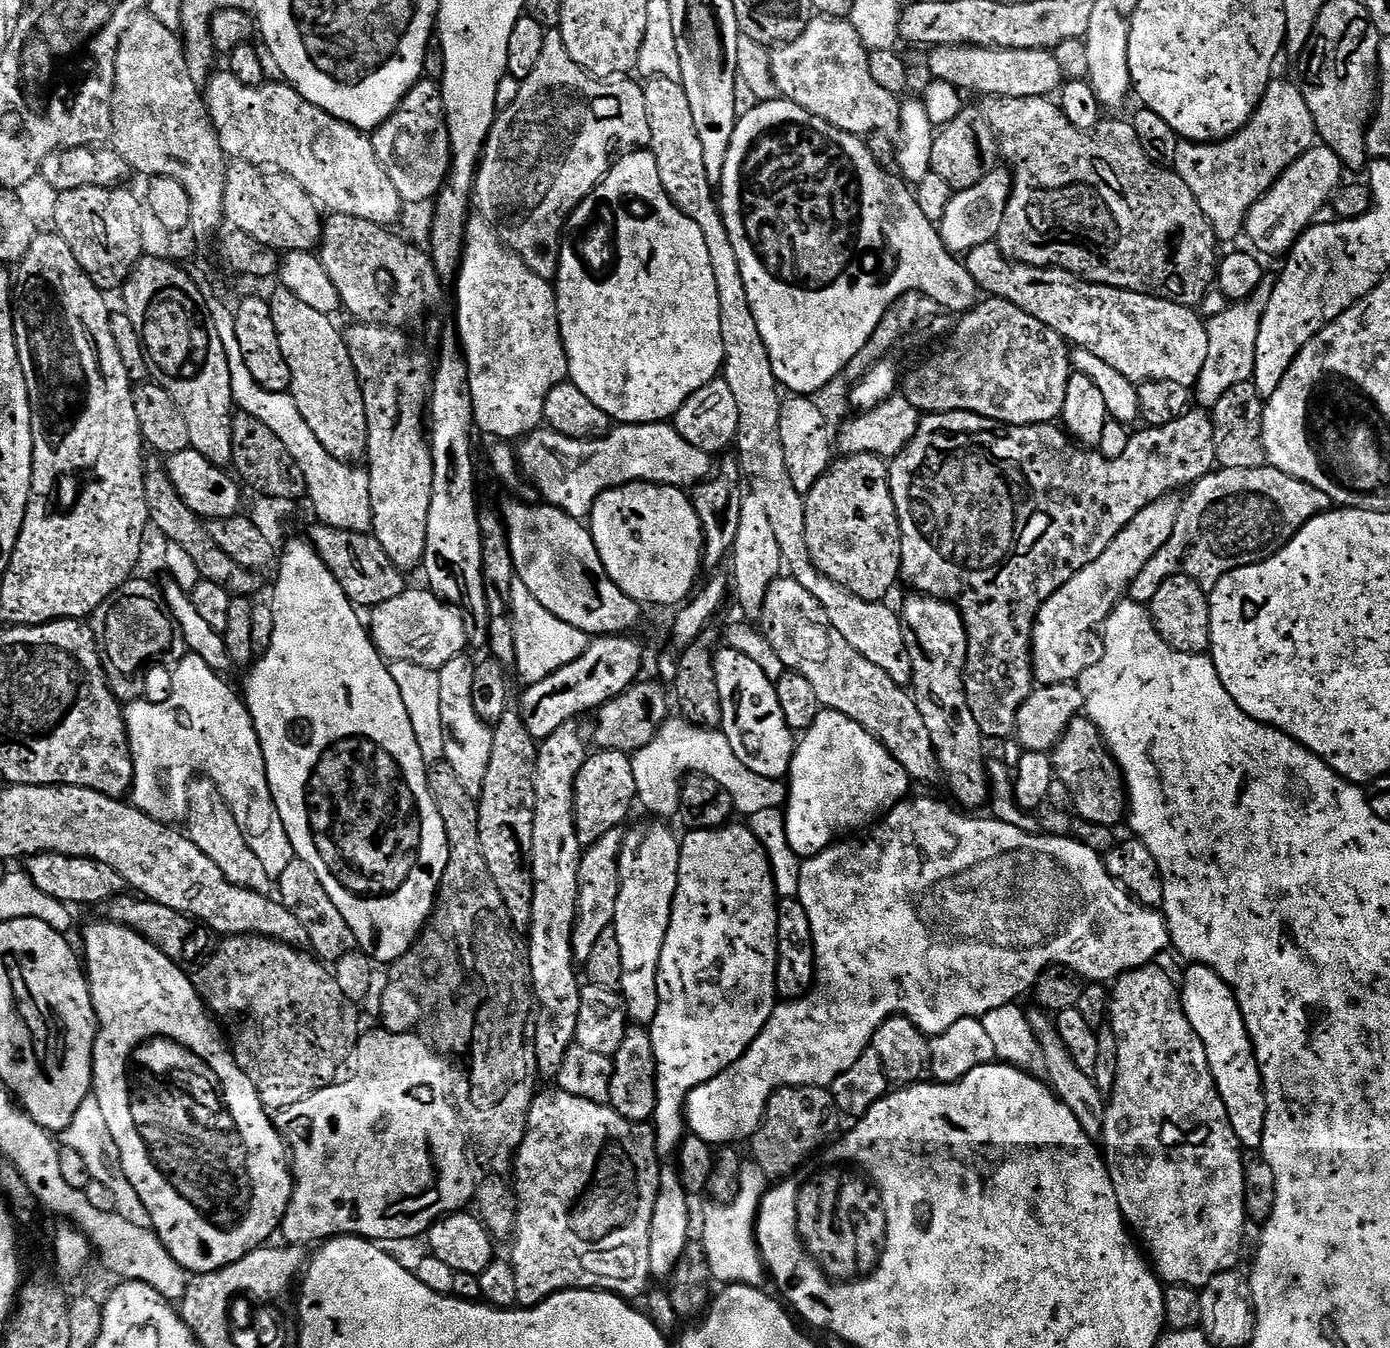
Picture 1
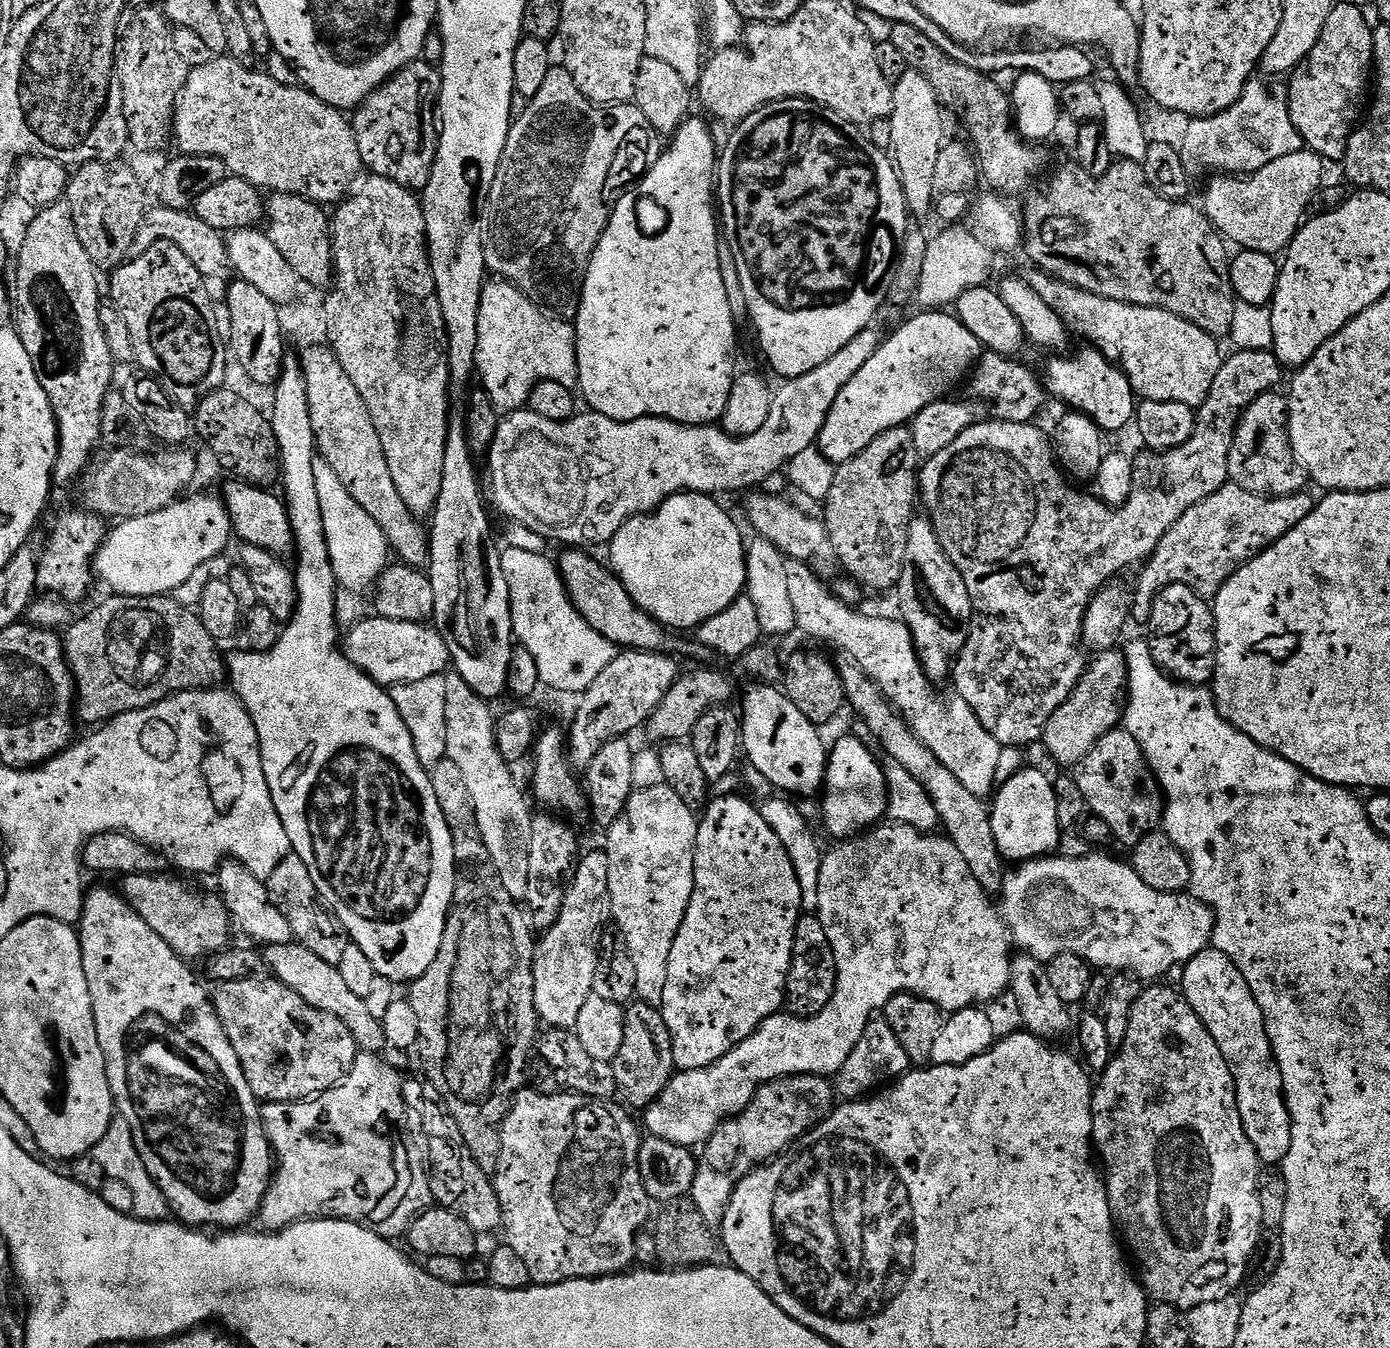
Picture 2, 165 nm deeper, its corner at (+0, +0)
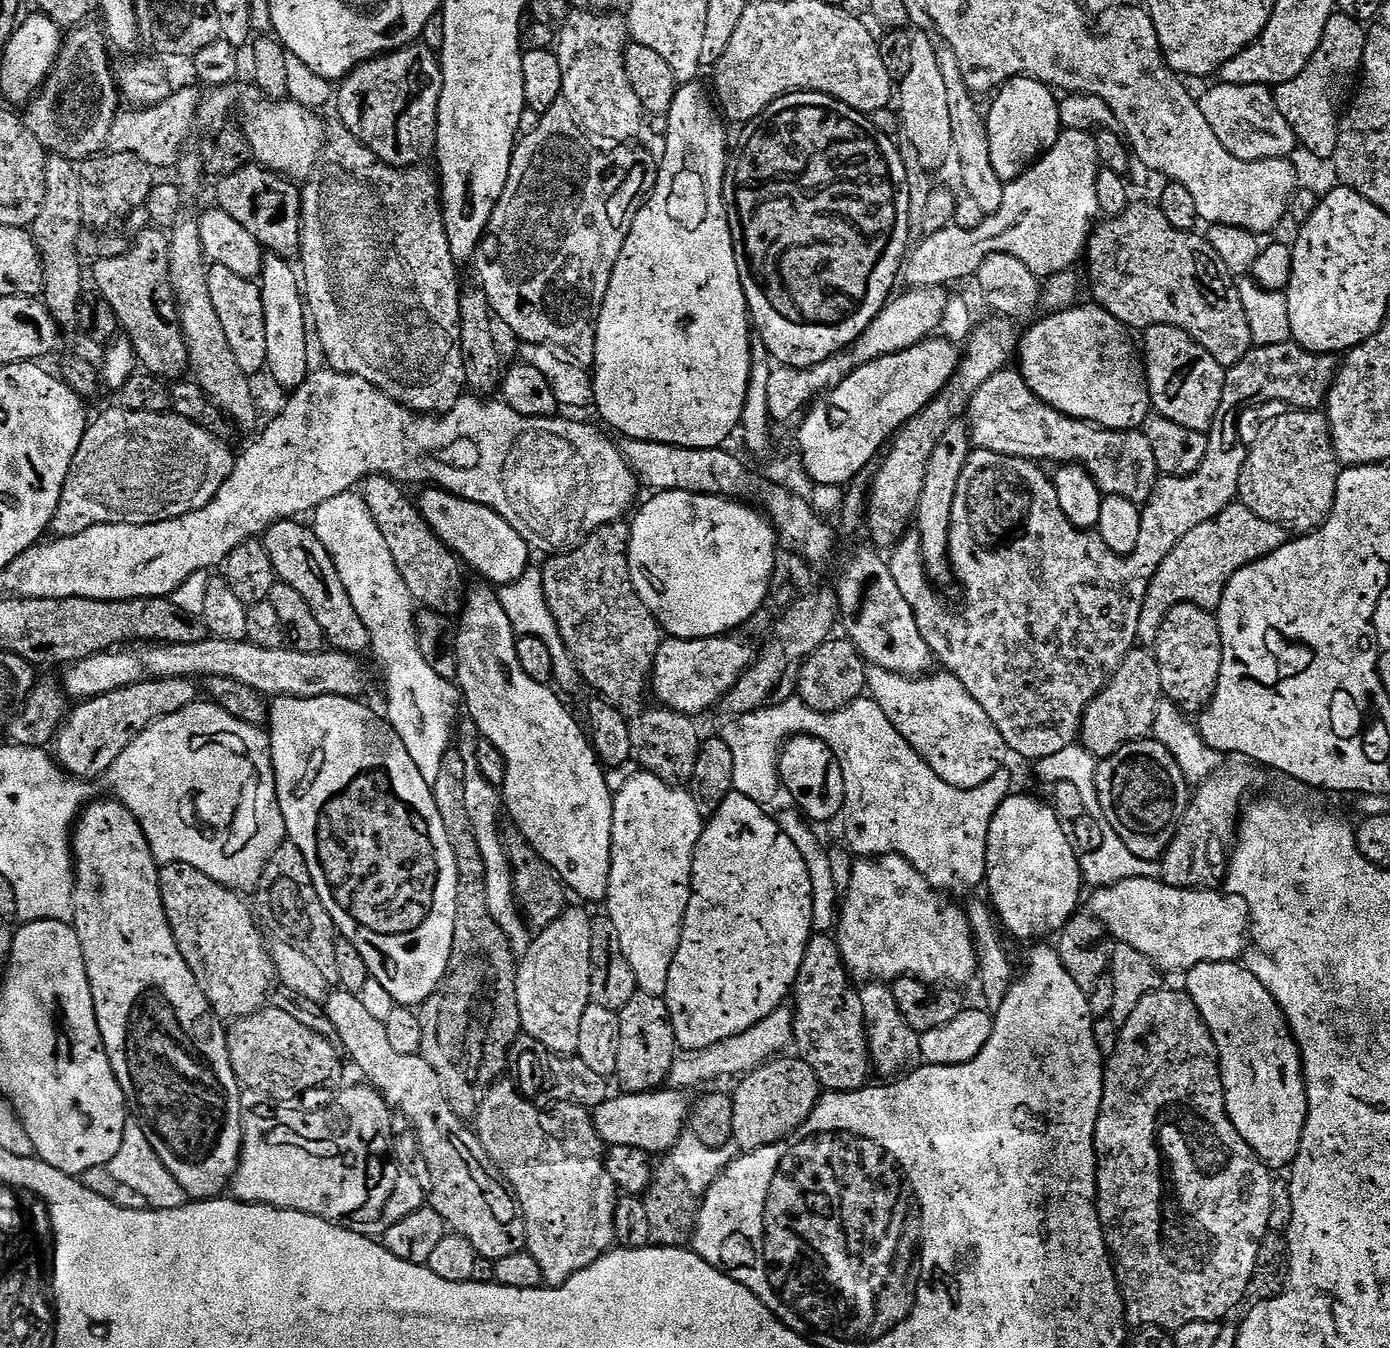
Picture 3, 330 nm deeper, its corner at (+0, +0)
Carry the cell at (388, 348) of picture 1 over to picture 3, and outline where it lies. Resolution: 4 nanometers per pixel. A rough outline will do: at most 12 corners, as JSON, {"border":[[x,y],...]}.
{"border":[[351,132],[300,193],[327,367],[465,395],[440,181]]}

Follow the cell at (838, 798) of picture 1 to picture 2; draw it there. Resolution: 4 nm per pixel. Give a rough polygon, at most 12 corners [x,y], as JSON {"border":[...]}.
{"border":[[862,741],[831,745],[824,828],[851,840],[885,819],[888,780]]}

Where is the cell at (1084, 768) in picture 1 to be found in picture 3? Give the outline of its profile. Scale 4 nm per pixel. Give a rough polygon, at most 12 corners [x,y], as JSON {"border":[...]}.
{"border":[[1155,738],[1099,761],[1107,827],[1159,861],[1190,781]]}

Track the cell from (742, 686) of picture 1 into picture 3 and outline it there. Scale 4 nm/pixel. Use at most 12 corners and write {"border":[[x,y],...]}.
{"border":[[813,736],[780,750],[778,776],[809,821],[844,811],[836,755]]}

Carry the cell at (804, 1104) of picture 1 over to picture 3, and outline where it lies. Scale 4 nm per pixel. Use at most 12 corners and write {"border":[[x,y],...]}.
{"border":[[773,1059],[739,1081],[744,1152],[806,1122],[822,1089],[806,1061]]}

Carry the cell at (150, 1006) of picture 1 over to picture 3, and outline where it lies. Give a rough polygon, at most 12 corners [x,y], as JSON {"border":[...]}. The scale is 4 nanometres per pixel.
{"border":[[93,799],[74,927],[124,1099],[193,1201],[240,1164],[228,1034],[142,826]]}

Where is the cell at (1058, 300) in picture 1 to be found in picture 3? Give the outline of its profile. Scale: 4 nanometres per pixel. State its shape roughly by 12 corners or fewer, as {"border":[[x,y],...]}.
{"border":[[1180,328],[1143,336],[1153,409],[1207,434],[1225,368]]}

